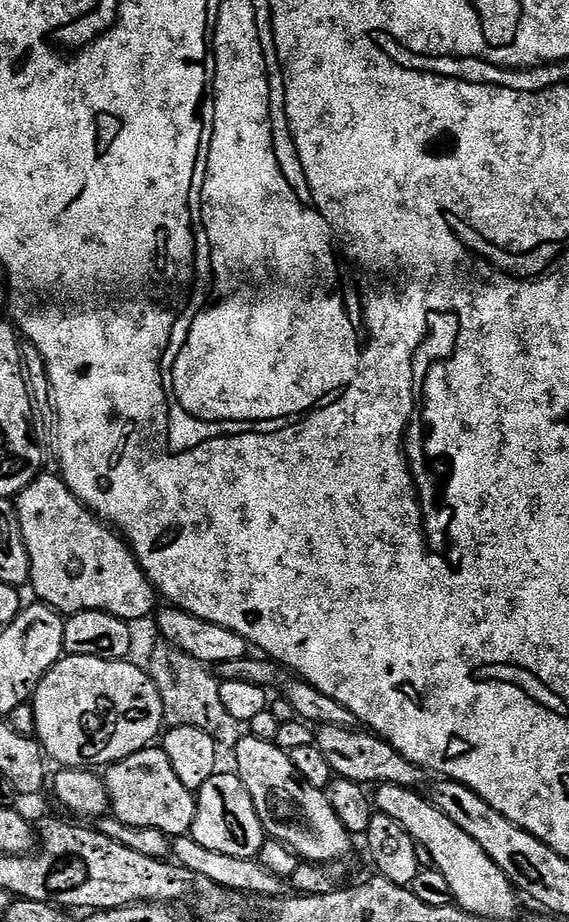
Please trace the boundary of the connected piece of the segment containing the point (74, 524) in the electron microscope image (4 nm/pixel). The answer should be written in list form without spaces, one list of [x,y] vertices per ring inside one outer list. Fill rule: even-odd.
[[[56,474],[37,476],[14,500],[30,558],[30,588],[36,591],[35,599],[61,614],[98,610],[127,621],[153,615],[158,608],[157,590],[136,561],[128,541],[119,531],[105,526],[100,517],[68,489],[59,475],[52,475]]]

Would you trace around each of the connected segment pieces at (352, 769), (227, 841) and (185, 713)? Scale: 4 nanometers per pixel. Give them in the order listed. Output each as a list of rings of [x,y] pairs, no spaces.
[[[321,724],[314,740],[326,757],[326,762],[330,762],[333,773],[341,780],[353,780],[365,786],[397,784],[403,788],[416,790],[421,787],[419,784],[423,782],[424,776],[426,777],[425,769],[398,754],[398,750],[388,745],[387,740],[380,739],[368,730]]]
[[[217,771],[209,778],[196,796],[196,817],[190,833],[206,850],[218,850],[218,854],[230,854],[230,858],[259,857],[266,839],[262,822],[258,818],[258,810],[254,810],[254,802],[235,771]]]
[[[160,642],[146,671],[158,686],[158,694],[162,694],[165,725],[173,728],[194,726],[198,730],[206,730],[217,745],[224,747],[225,744],[228,750],[235,749],[242,739],[242,725],[240,721],[230,718],[222,703],[221,681],[213,675],[209,665],[198,662],[198,658],[178,650],[173,644]]]

